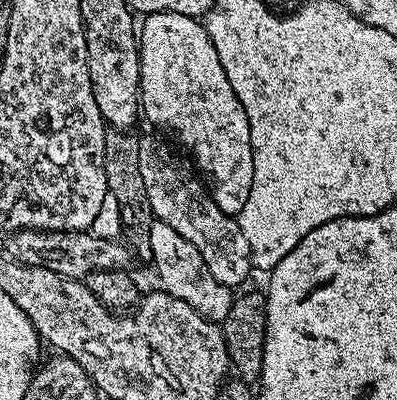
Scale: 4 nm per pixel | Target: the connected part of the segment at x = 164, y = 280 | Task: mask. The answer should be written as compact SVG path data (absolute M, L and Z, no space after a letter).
M155 219L150 226L150 250L152 251L151 267L156 267L156 276L160 279L159 287L169 292L174 298L182 298L186 306L194 306L202 318L223 322L234 299L233 289L227 288L210 270L206 270L206 262L202 262L202 254L178 234L166 222Z

